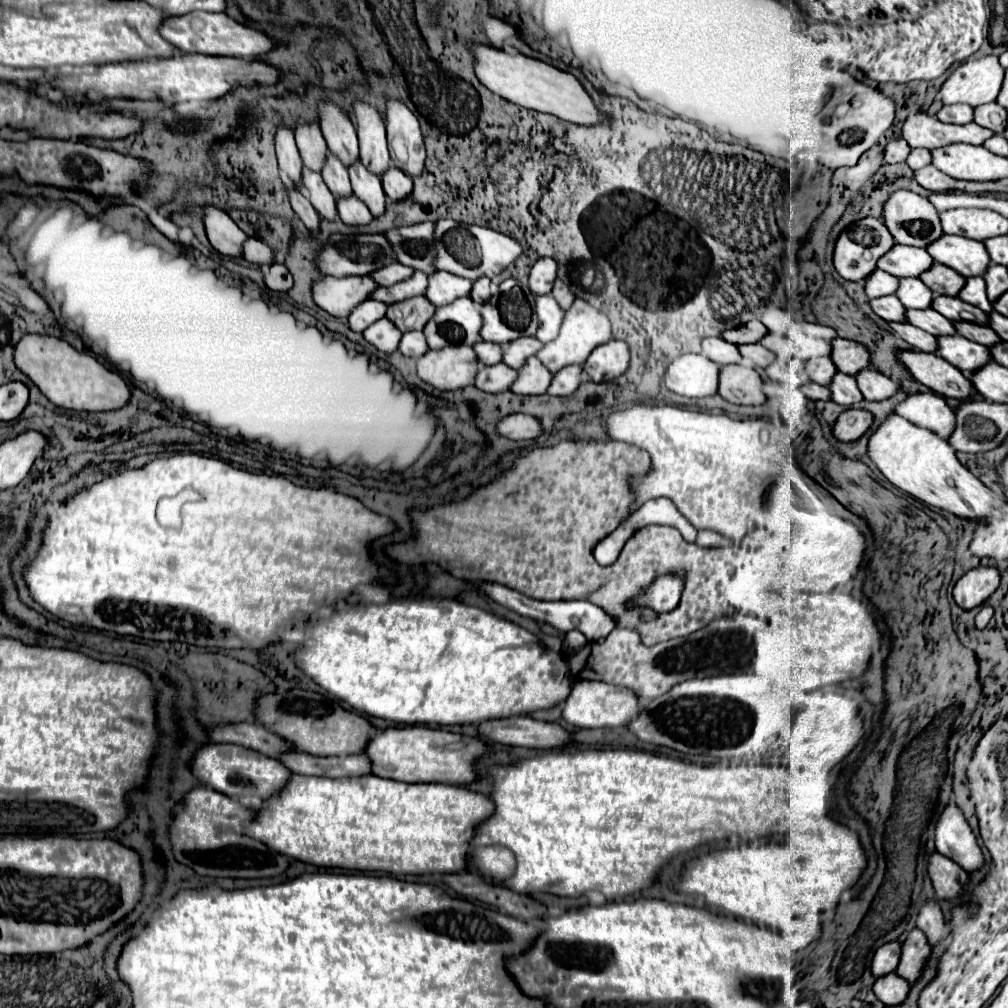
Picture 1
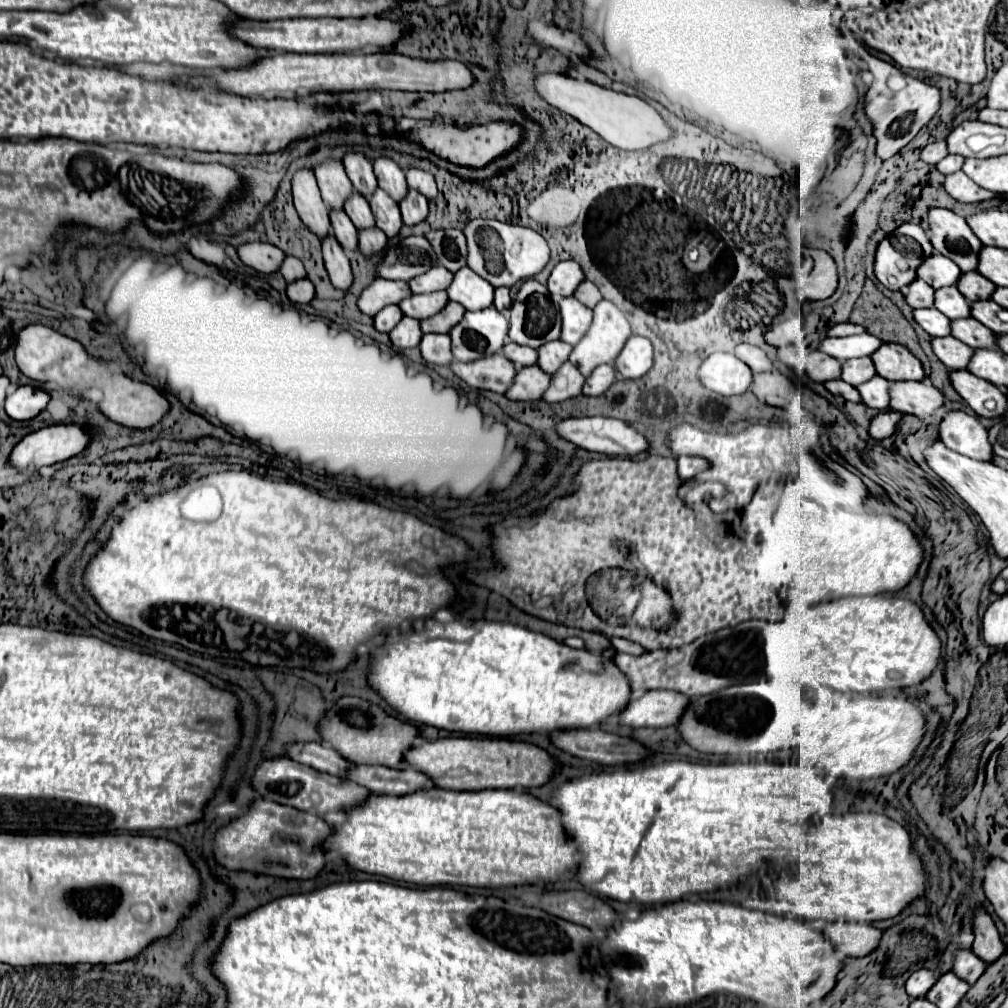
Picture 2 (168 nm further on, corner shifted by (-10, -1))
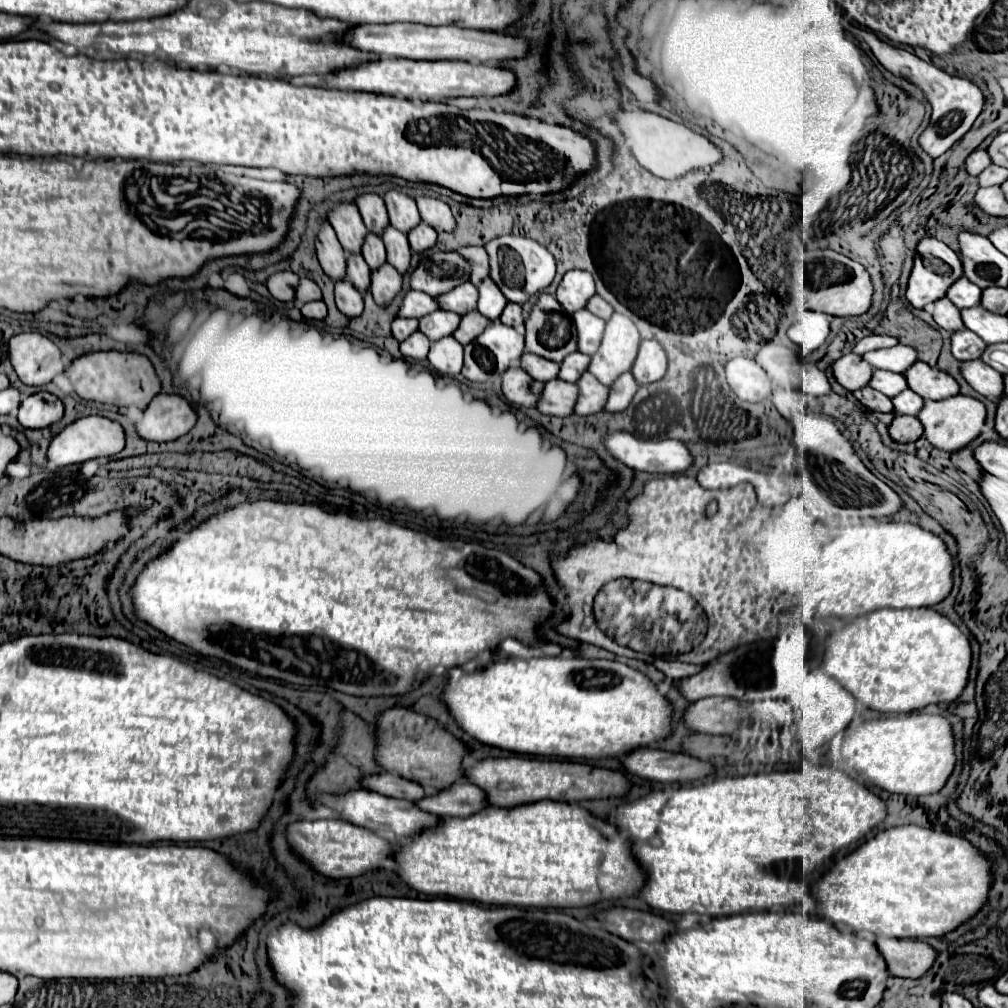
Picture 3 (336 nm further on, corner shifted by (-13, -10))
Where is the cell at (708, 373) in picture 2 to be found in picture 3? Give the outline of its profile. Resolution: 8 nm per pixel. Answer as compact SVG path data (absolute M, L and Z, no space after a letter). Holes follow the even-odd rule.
M733 358L725 366L725 374L727 374L729 386L735 390L735 394L741 400L759 402L771 396L773 384L769 378L765 380L763 376L765 372L753 358Z

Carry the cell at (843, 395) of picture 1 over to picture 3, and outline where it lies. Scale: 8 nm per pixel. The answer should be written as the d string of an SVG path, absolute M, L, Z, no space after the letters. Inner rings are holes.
M905 390L905 394L899 394L899 396L893 398L893 404L895 404L895 412L897 412L897 414L917 416L919 410L925 406L925 398L919 396L919 394L913 392L913 390Z

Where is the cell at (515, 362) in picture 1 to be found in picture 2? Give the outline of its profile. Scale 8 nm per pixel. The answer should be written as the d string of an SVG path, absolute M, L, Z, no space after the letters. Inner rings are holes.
M548 341L546 345L538 347L538 367L544 373L554 373L558 365L562 365L568 359L570 349L572 345L564 341Z

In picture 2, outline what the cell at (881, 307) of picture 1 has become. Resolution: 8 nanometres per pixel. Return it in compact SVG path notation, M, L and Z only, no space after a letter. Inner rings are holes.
M912 309L912 319L932 337L950 335L950 319L938 313L938 309Z

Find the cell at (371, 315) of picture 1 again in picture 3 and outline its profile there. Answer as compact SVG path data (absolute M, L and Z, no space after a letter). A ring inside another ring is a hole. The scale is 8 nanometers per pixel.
M397 318L397 320L393 322L391 330L393 330L393 336L395 336L399 342L403 342L405 338L409 338L413 332L419 330L419 320L417 320L417 318Z

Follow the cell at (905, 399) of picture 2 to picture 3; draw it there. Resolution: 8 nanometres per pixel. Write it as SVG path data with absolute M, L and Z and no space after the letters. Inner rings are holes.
M957 394L953 398L945 398L945 400L937 400L937 402L927 402L925 410L921 410L921 414L917 416L925 428L925 438L929 440L929 444L941 452L959 452L965 446L973 444L979 434L985 428L985 420L987 420L987 408L981 400L971 398L971 396L963 396Z

